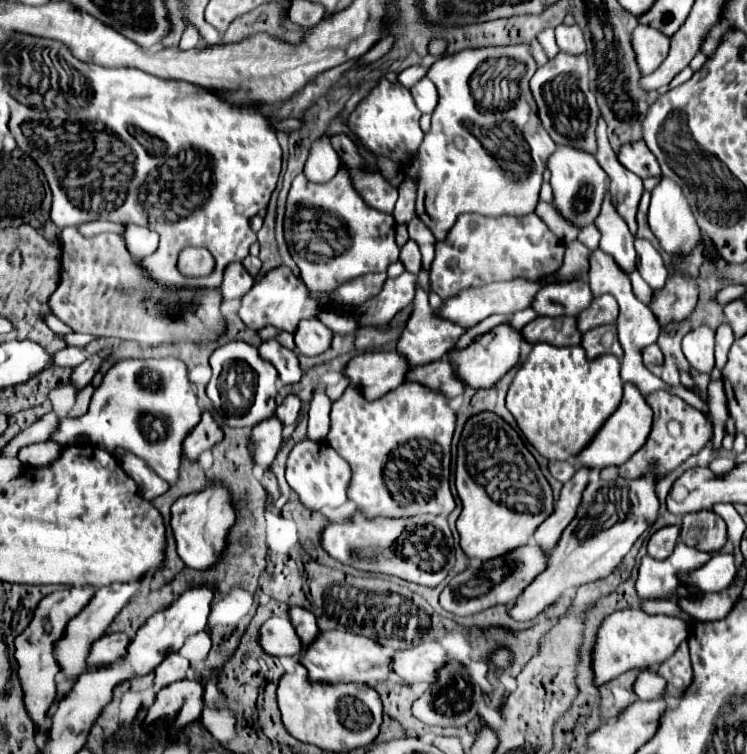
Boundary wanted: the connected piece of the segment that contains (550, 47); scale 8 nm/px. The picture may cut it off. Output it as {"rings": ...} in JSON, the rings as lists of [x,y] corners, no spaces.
{"rings":[[[548,28],[548,30],[540,32],[540,34],[538,34],[538,42],[542,44],[542,48],[544,48],[544,52],[546,52],[546,56],[548,56],[550,60],[552,60],[552,58],[556,58],[556,54],[560,52],[560,48],[558,48],[558,44],[556,44],[554,30],[552,30],[552,28]]]}

